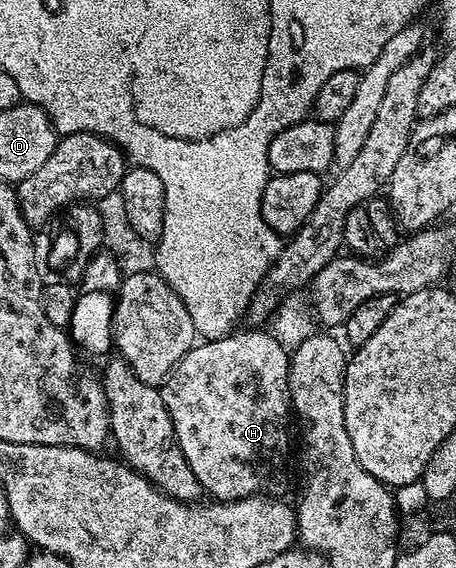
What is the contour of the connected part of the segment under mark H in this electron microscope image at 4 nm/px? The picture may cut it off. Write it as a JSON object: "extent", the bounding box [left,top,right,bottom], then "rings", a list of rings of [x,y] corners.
{"extent":[160,330,292,502],"rings":[[[242,330],[239,334],[230,332],[221,338],[199,341],[191,346],[190,351],[174,365],[173,370],[171,370],[160,387],[162,399],[168,408],[168,416],[172,416],[174,435],[178,441],[178,447],[184,452],[184,460],[188,460],[196,480],[200,480],[203,491],[211,499],[220,502],[235,502],[238,498],[270,496],[277,491],[274,489],[286,478],[286,453],[290,450],[290,438],[286,435],[286,421],[292,418],[292,407],[290,404],[290,354],[287,347],[275,335],[274,338],[270,334],[265,334],[262,330]]]}

